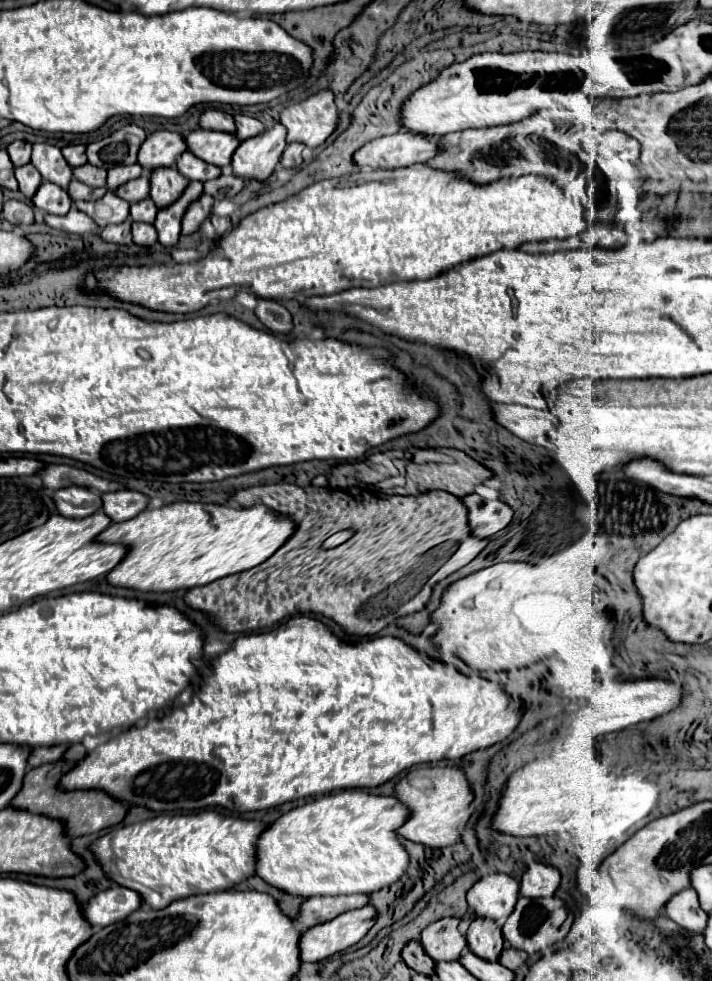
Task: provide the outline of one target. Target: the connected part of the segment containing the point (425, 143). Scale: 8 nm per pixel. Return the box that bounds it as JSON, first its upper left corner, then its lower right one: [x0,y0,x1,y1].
[354,132,438,170]

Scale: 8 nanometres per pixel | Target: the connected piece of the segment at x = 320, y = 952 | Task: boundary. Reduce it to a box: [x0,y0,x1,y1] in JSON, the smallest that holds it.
[300,906,374,962]

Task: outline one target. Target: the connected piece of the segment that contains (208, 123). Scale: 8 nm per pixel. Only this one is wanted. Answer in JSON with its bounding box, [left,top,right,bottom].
[200,108,234,132]

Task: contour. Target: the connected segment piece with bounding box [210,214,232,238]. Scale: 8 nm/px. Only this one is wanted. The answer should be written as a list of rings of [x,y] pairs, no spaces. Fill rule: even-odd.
[[[210,216],[210,220],[212,220],[212,224],[214,224],[214,228],[216,228],[216,238],[218,238],[218,234],[222,236],[222,234],[226,234],[226,232],[230,232],[232,230],[232,224],[230,224],[230,218],[220,218],[220,216]]]

